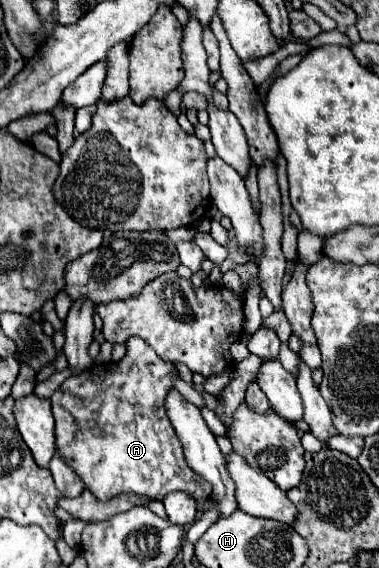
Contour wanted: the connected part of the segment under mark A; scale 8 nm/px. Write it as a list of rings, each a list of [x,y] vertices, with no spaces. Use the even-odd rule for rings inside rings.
[[[131,336],[125,346],[127,354],[119,364],[95,364],[89,372],[67,378],[51,396],[57,450],[99,500],[109,500],[119,494],[139,494],[151,500],[163,500],[167,494],[181,490],[191,494],[199,502],[199,510],[203,510],[209,498],[209,488],[203,480],[197,480],[197,474],[187,466],[181,440],[173,432],[163,406],[165,396],[173,386],[171,374],[177,370],[173,364],[163,362],[139,336]]]

